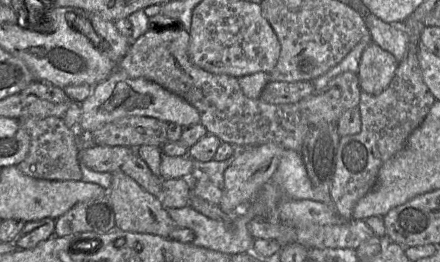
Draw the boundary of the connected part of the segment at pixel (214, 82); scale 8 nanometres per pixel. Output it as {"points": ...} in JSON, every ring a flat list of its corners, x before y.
{"points":[[180,25,170,28,150,28,135,40,124,58,118,63,118,68,130,78,144,78,159,84,165,89,177,94,194,106,200,114,202,123,208,134,217,136,222,142,227,142,235,147,257,146,274,143,284,149,292,149,300,153,304,140,312,128,318,123,337,124,340,116,347,110,359,106,361,88,357,73,343,72,332,78,323,88,296,102,290,104,270,104,260,98,250,99,242,92,237,78,208,72,194,63,189,57,190,34]]}

